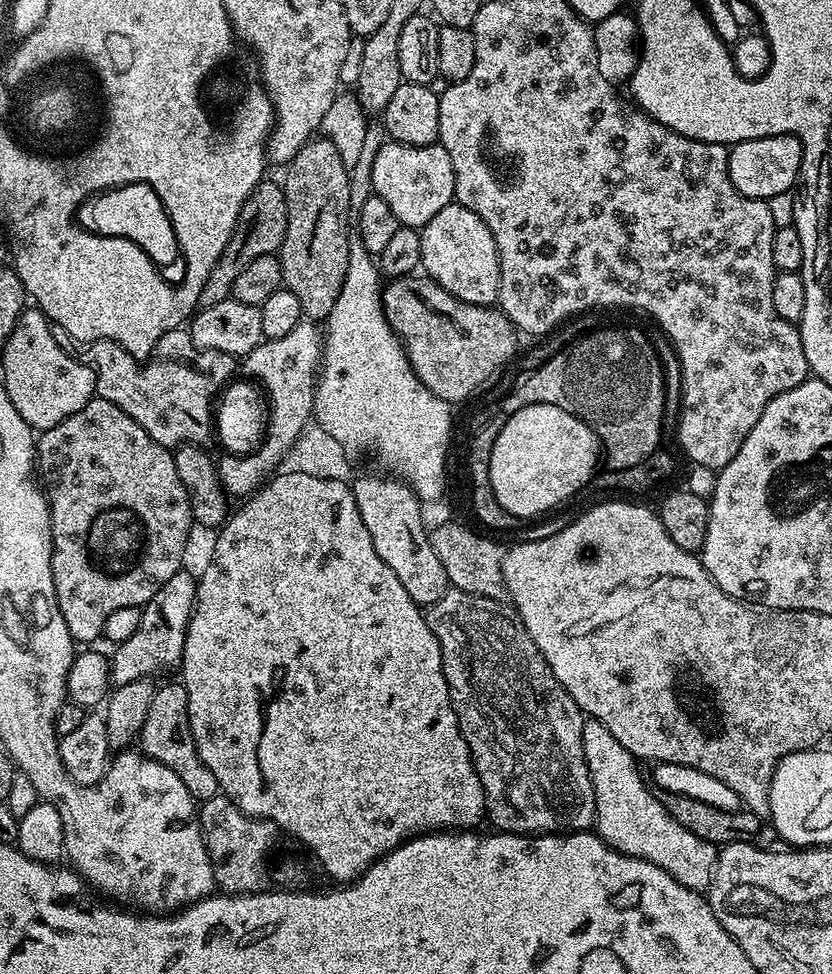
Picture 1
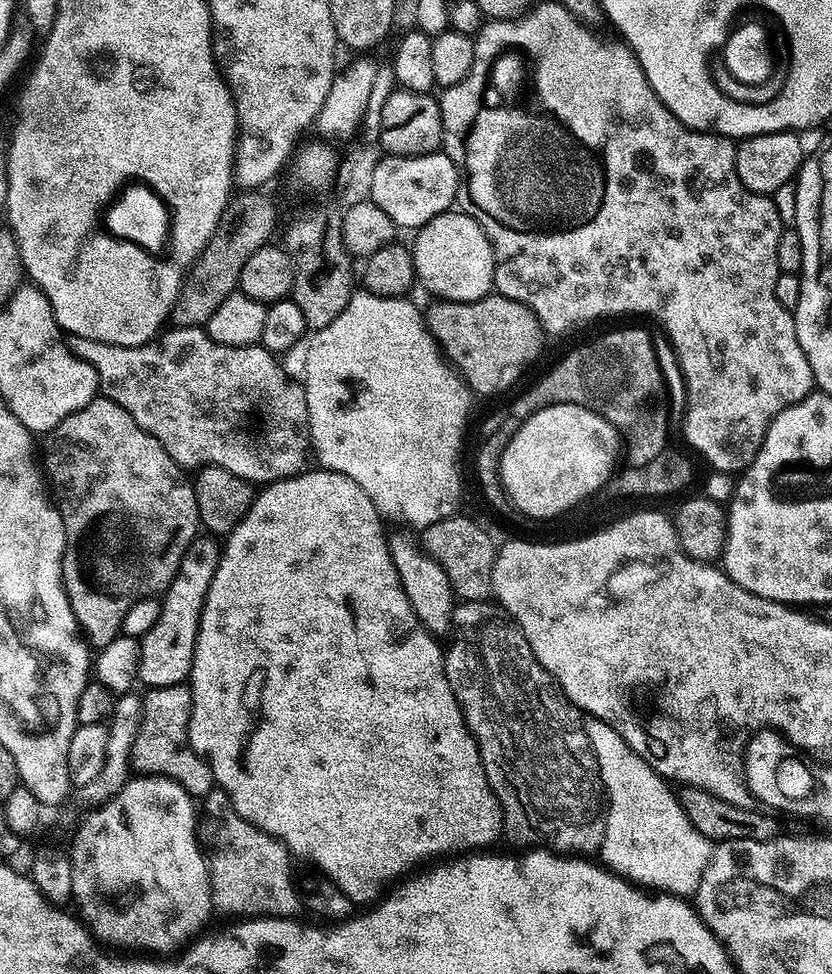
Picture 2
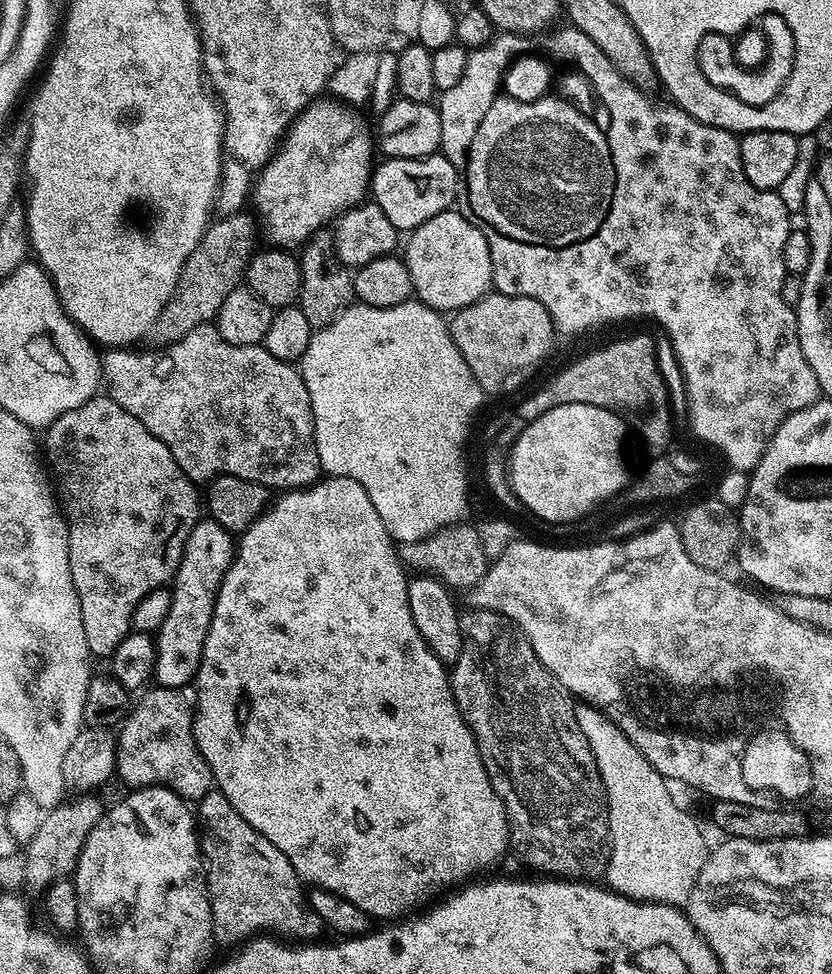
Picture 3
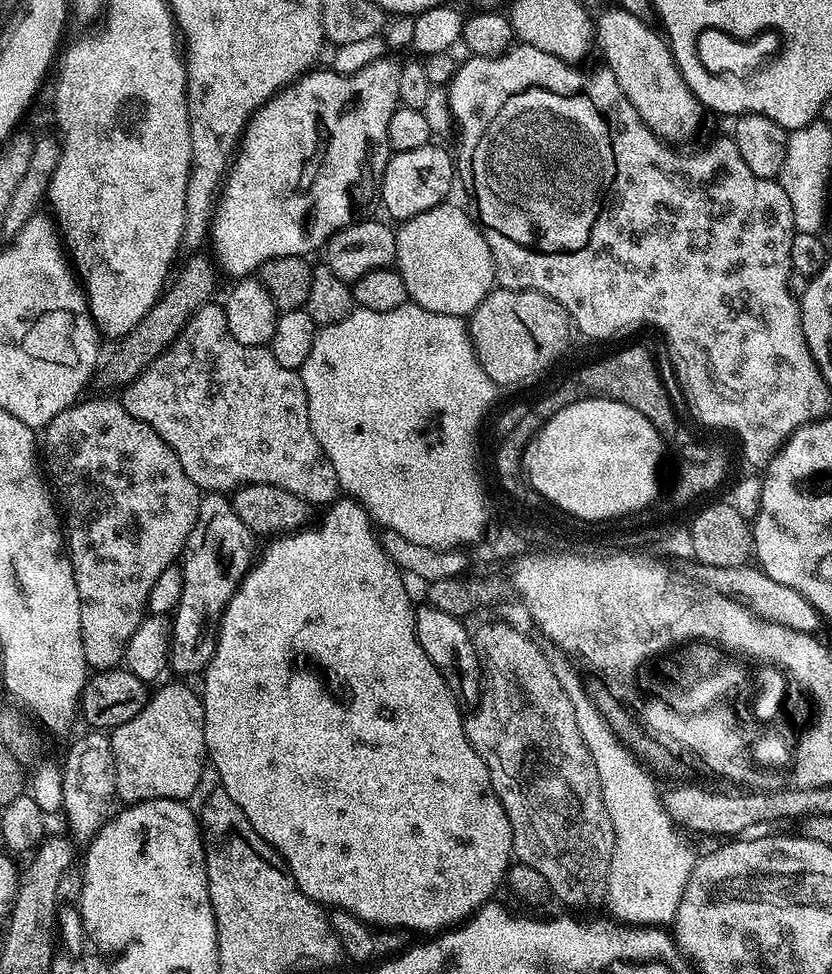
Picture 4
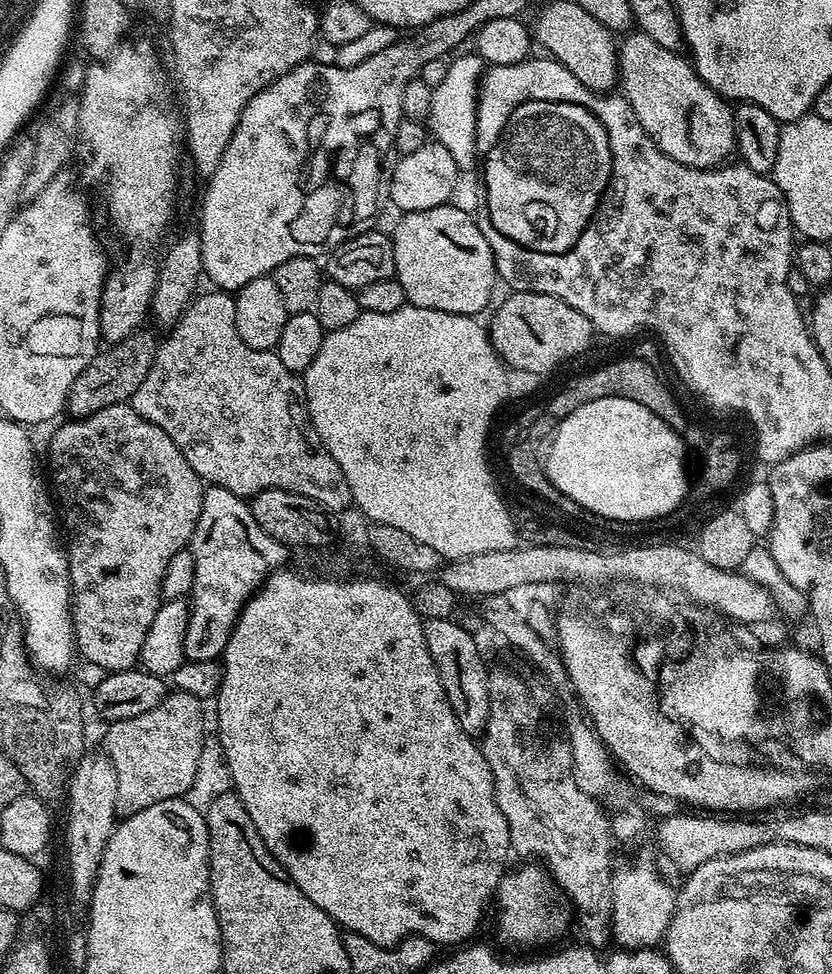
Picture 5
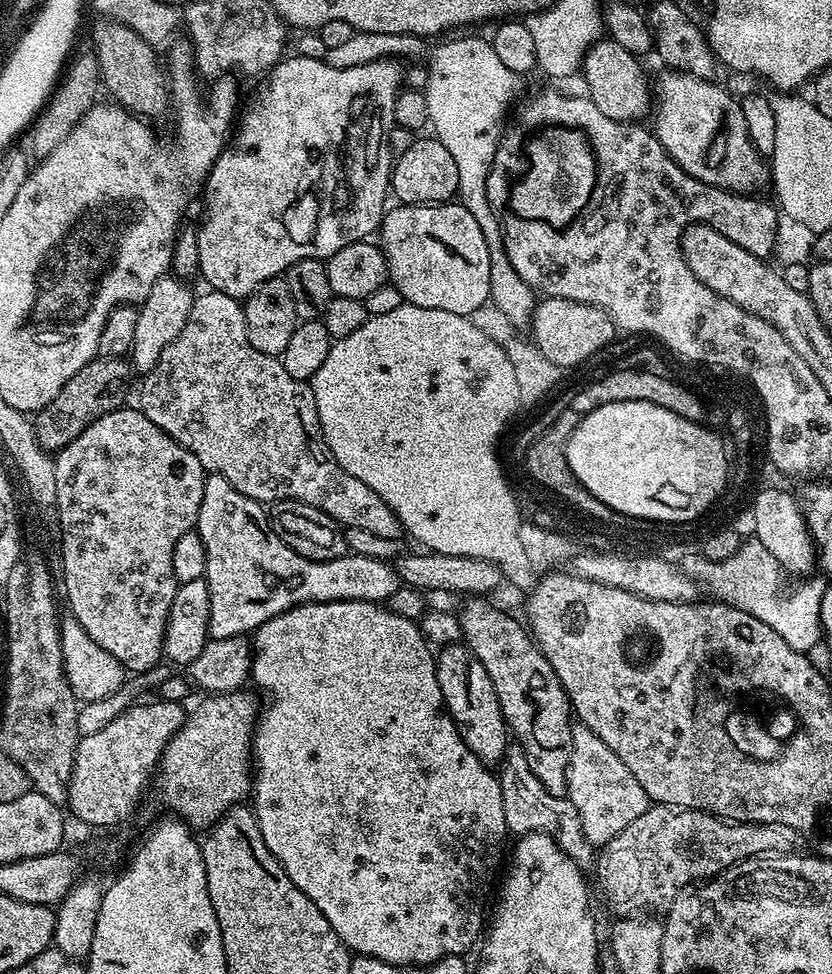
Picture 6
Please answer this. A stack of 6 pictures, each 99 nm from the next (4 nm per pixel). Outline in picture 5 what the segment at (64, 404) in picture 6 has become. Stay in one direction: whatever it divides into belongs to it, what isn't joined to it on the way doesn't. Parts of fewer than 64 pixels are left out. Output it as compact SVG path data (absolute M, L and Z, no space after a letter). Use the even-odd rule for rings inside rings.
M145 330L130 334L125 340L97 351L96 357L74 378L74 386L70 386L70 394L66 405L69 417L79 418L98 414L98 410L106 410L106 406L127 404L131 401L134 390L142 386L142 378L150 370L158 351L158 340Z

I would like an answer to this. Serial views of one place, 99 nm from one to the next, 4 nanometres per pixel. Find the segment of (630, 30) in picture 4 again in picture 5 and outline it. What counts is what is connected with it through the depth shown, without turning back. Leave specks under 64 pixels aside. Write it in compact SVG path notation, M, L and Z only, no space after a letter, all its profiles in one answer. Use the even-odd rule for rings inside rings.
M632 30L619 41L618 59L619 91L662 154L682 162L682 166L719 168L736 152L733 105L712 91L685 57L683 60L680 54L658 46L646 33Z

